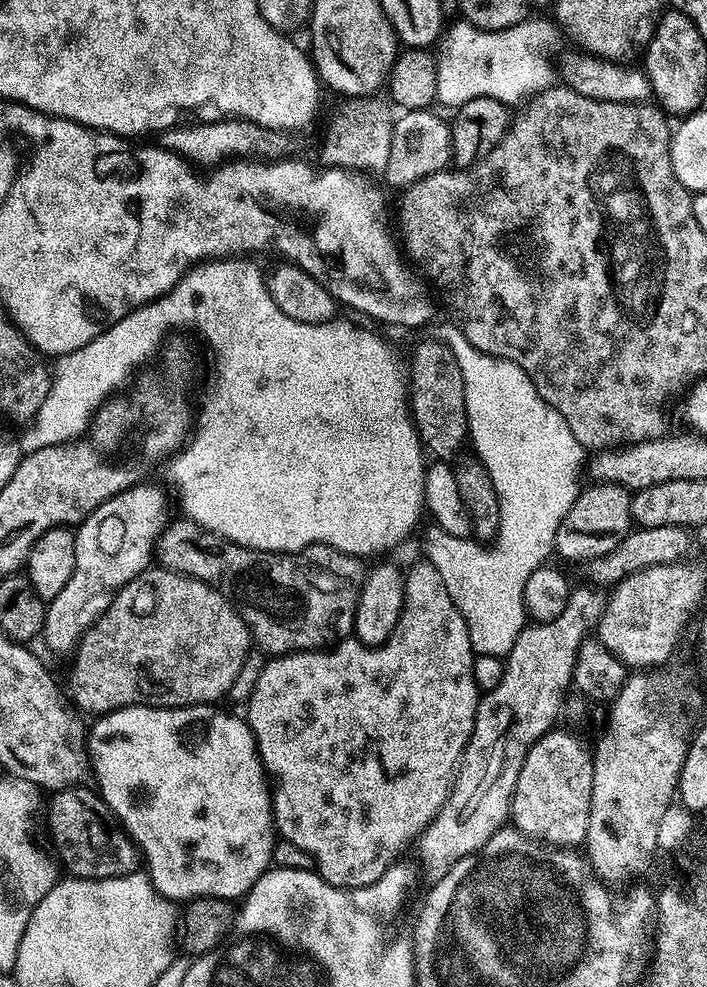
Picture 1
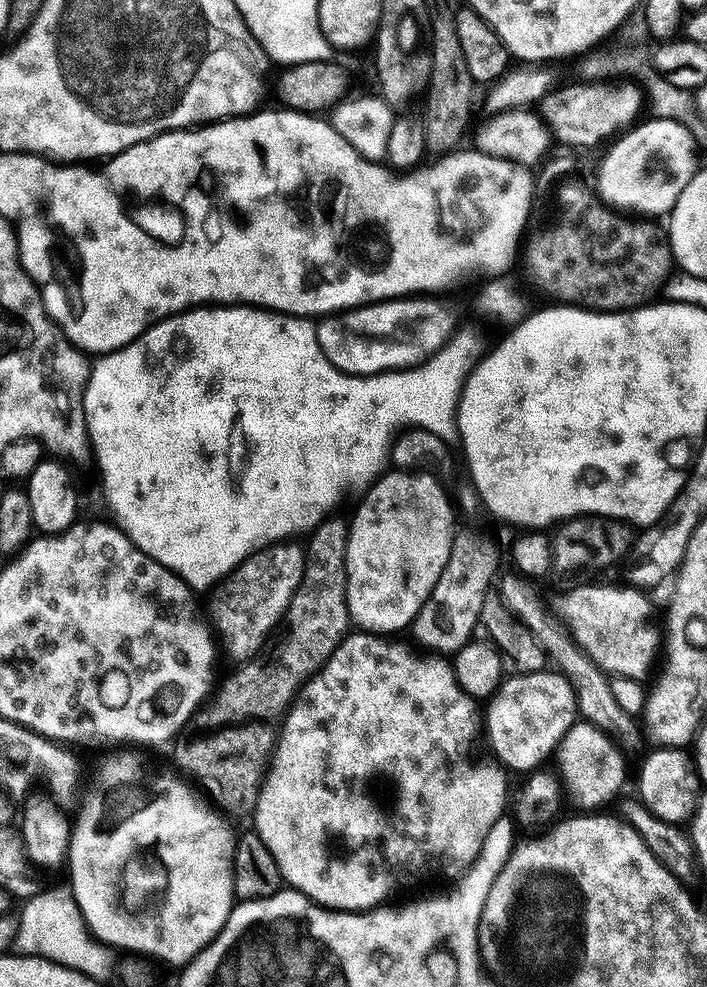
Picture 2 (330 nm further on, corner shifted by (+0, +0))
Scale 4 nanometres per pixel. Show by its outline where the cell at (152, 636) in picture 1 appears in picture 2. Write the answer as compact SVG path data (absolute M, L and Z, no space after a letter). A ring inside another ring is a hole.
M296 542L272 544L253 556L247 556L219 585L220 597L212 604L210 620L223 651L225 648L236 662L252 659L264 647L274 629L283 621L290 598L302 582L305 545L292 543Z

